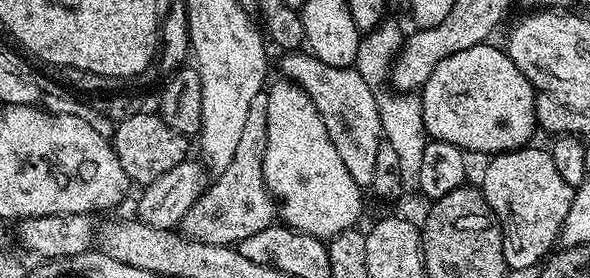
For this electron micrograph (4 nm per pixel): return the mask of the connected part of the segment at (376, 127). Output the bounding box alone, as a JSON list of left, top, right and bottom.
[279,53,384,189]

